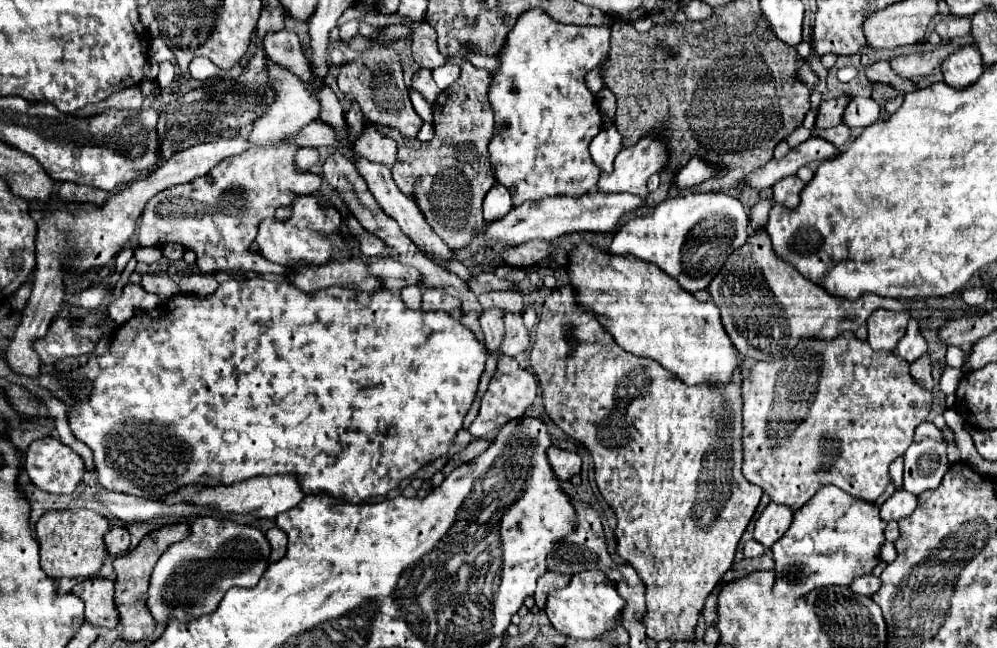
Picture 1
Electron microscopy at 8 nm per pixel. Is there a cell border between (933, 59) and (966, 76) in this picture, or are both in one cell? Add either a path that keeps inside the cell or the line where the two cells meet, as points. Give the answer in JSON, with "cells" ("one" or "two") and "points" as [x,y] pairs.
{"cells":"two","points":[[940,68],[944,60],[960,48],[975,46]]}

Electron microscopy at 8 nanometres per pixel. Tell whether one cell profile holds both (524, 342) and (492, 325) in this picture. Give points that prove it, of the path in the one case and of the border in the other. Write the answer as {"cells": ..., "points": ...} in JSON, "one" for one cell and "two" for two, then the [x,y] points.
{"cells":"two","points":[[497,355],[497,351],[499,350],[499,348],[501,348],[502,342],[504,341],[505,326],[503,321],[503,312]]}

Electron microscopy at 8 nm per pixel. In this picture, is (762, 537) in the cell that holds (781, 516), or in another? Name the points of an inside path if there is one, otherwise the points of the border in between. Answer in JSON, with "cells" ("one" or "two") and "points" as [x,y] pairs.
{"cells":"one","points":[[771,529]]}

